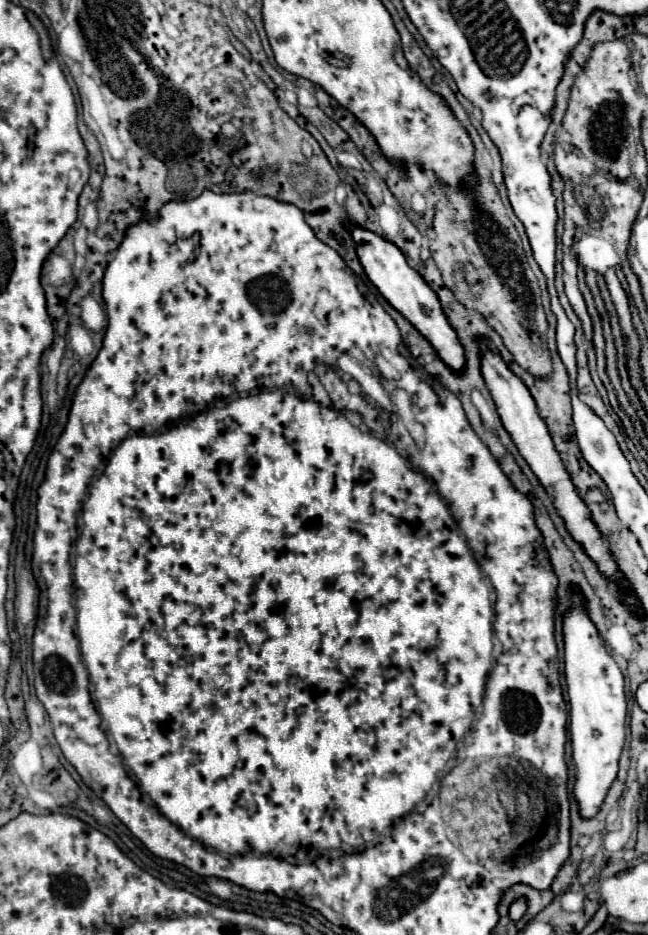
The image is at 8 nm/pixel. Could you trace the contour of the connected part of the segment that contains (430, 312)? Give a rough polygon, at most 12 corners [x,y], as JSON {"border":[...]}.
{"border":[[349,227],[381,295],[455,373],[465,351],[435,291],[387,239]]}

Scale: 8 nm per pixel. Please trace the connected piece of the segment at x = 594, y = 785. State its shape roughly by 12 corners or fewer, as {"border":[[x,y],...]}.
{"border":[[563,619],[575,797],[617,777],[625,683],[595,625]]}

